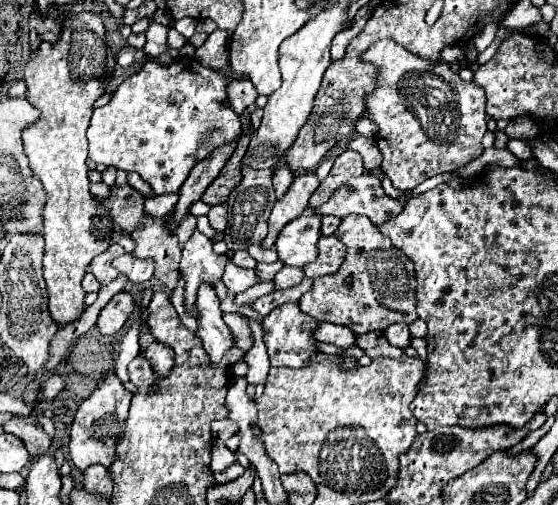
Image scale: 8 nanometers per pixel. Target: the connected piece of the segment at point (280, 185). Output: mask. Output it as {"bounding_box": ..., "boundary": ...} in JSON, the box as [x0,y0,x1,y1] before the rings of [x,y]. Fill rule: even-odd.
{"bounding_box":[272,165,294,199],"boundary":[[[282,165],[282,167],[276,167],[276,169],[274,169],[272,185],[274,185],[276,199],[280,199],[280,197],[288,191],[288,187],[290,187],[290,183],[292,183],[292,181],[294,181],[294,175],[288,171],[288,167],[286,167],[286,165]]]}

